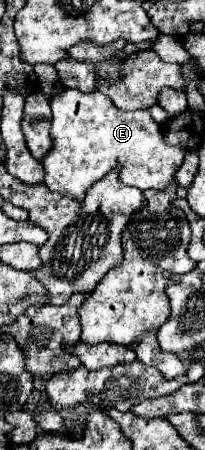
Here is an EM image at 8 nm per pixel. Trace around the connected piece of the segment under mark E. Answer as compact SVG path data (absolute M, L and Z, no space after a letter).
M64 88L60 94L50 98L50 108L52 108L52 148L46 152L46 156L42 158L44 164L44 184L54 190L54 192L62 192L68 194L70 198L82 200L86 190L102 180L110 170L114 170L116 166L122 168L122 176L120 180L128 186L138 186L140 190L148 190L148 188L164 188L168 186L168 182L174 180L176 170L182 166L184 162L184 154L186 150L182 146L170 146L164 142L162 136L162 126L158 122L152 120L148 110L134 110L134 112L124 112L120 108L114 106L114 102L100 92L80 92L80 90L72 90L72 88Z

